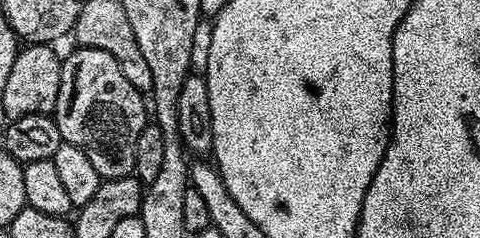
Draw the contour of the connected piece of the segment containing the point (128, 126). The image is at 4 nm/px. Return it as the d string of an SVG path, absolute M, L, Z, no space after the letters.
M79 46L62 59L61 88L53 115L65 142L81 148L100 179L126 178L134 171L137 136L149 125L144 91L133 88L121 72L121 64L101 48Z

